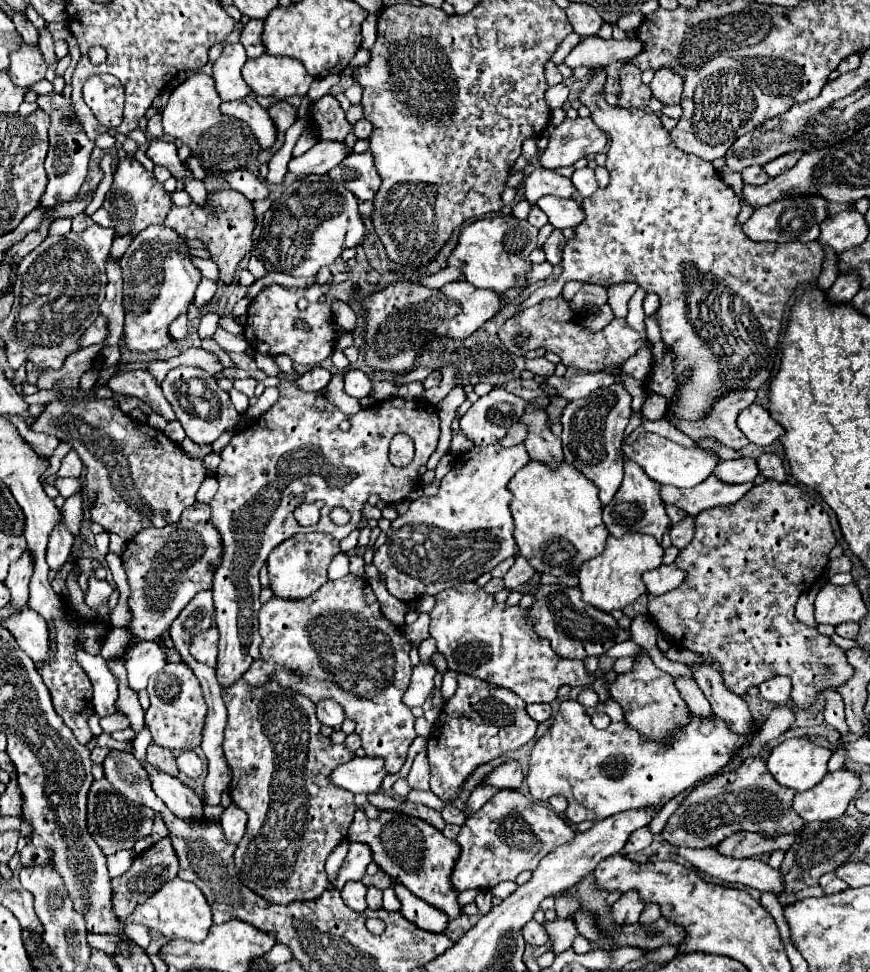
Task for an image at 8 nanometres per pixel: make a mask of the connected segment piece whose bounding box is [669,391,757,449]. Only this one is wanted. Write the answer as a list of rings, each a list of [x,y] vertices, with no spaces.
[[[727,391],[723,399],[715,399],[715,407],[711,407],[703,423],[687,423],[677,415],[669,415],[669,423],[695,441],[709,435],[731,449],[741,449],[749,445],[749,439],[739,431],[735,419],[755,401],[755,395],[757,391]]]

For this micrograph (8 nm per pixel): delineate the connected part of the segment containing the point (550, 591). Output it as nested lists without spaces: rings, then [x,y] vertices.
[[[541,585],[535,593],[537,601],[531,607],[529,617],[535,619],[535,633],[551,641],[557,655],[567,659],[585,659],[589,655],[603,655],[613,645],[631,639],[631,631],[617,625],[611,613],[603,613],[589,603],[583,603],[579,589],[563,585]]]

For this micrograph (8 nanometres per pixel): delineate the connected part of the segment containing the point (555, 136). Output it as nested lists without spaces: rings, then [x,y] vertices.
[[[577,117],[575,121],[565,119],[549,135],[549,145],[539,155],[543,169],[559,169],[573,165],[581,157],[601,153],[607,145],[607,135],[601,131],[591,117]]]

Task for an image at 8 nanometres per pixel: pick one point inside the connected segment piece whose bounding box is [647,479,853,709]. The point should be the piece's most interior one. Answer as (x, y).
(748, 563)

